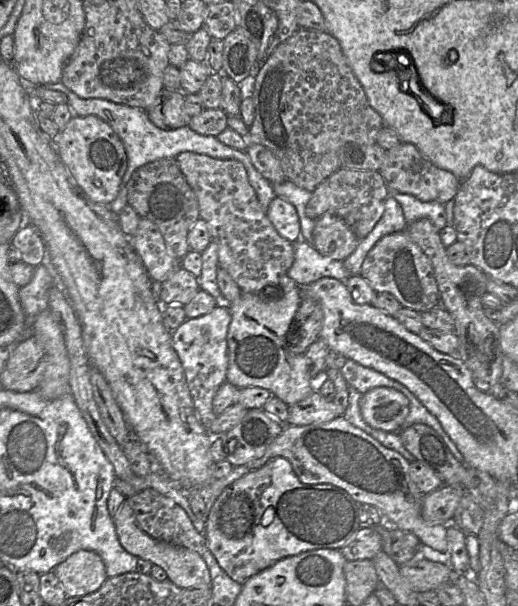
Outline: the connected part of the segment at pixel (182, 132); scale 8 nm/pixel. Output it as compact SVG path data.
M61 82L42 84L47 89L64 93L68 97L67 104L74 116L95 115L105 121L119 136L127 155L127 169L122 178L116 198L107 205L109 210L118 215L123 207L128 204L127 191L128 182L132 174L142 165L161 158L176 158L181 152L194 152L203 154L215 159L237 160L246 169L249 182L253 187L263 212L267 212L272 200L277 197L273 191L272 184L265 179L253 166L246 151L240 151L220 142L215 136L201 135L190 129L188 126L177 129L163 130L155 126L149 119L147 112L137 107L118 104L102 98L84 99L76 95Z

